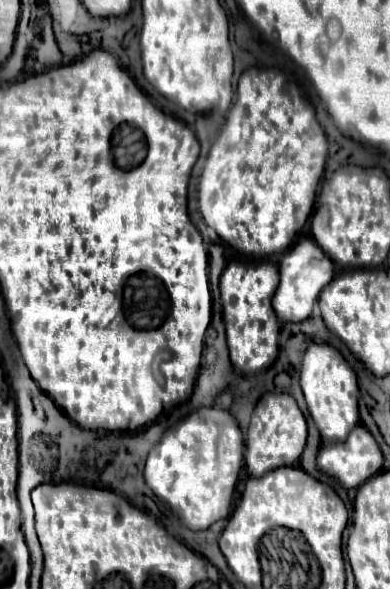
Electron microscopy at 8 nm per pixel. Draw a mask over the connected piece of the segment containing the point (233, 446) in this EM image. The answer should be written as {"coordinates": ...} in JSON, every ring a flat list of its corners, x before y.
{"coordinates":[[200,407,180,425,164,431,152,447,144,479,158,499,172,505,184,527,204,531,232,511,232,495,242,469,244,437,238,421,224,409]]}

